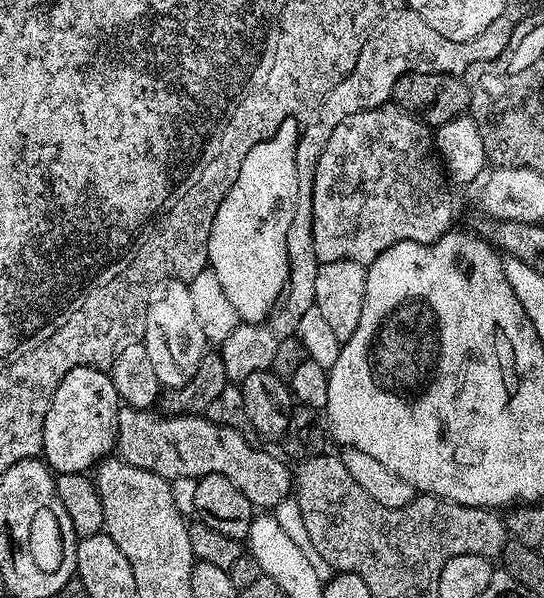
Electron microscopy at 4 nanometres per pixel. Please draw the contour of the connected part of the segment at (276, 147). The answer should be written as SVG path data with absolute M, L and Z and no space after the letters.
M286 118L271 138L256 144L244 156L236 184L232 184L216 212L216 220L212 220L208 266L216 272L224 296L228 296L242 322L265 322L285 295L290 280L286 237L298 199L294 149L299 133L299 119Z

